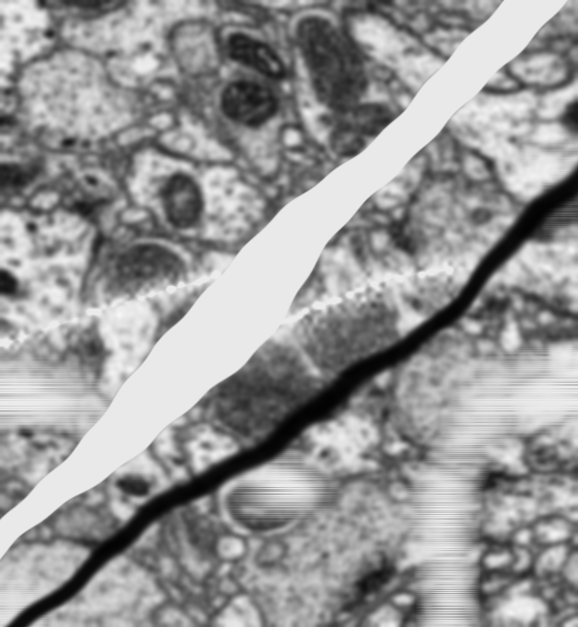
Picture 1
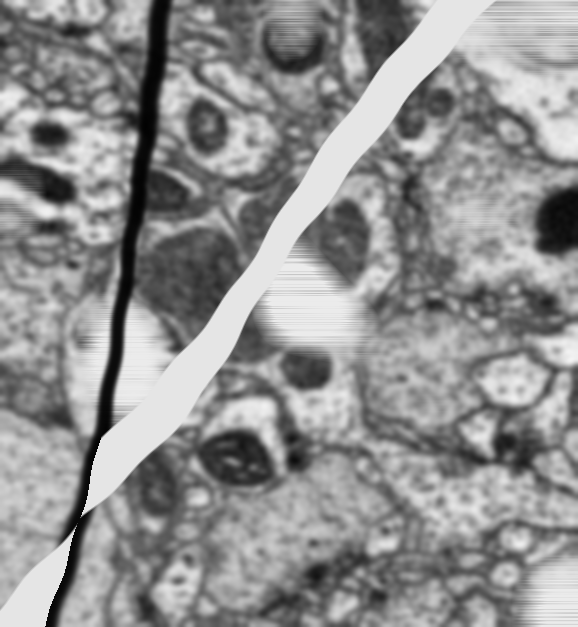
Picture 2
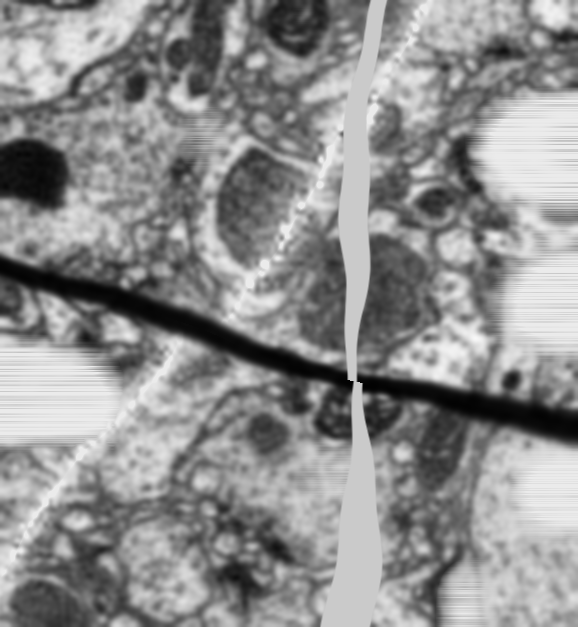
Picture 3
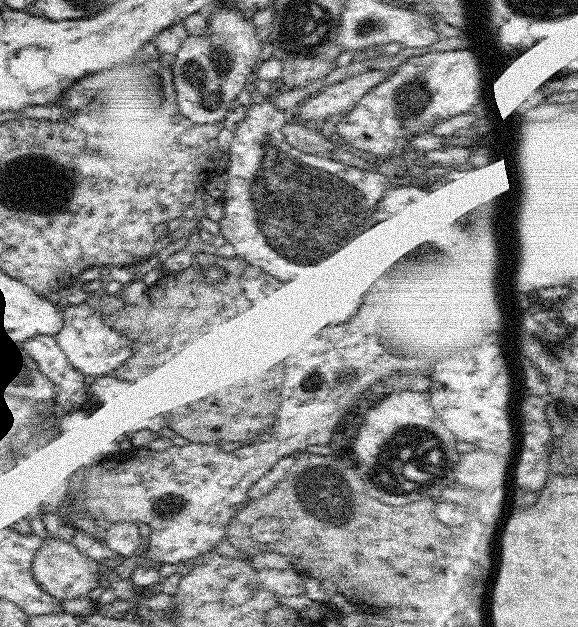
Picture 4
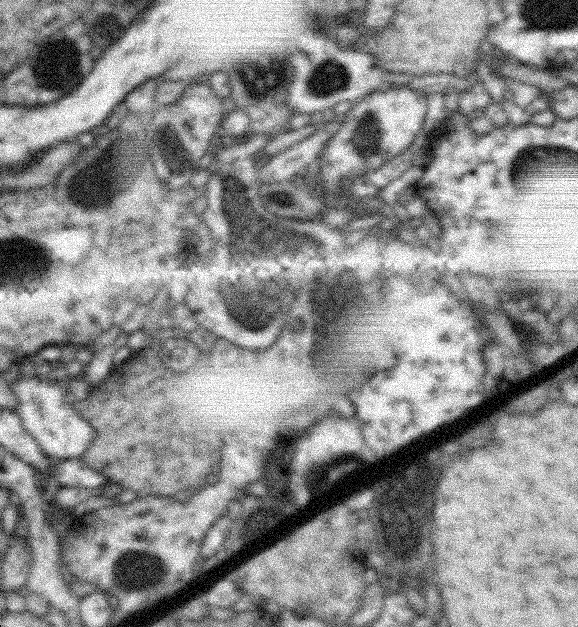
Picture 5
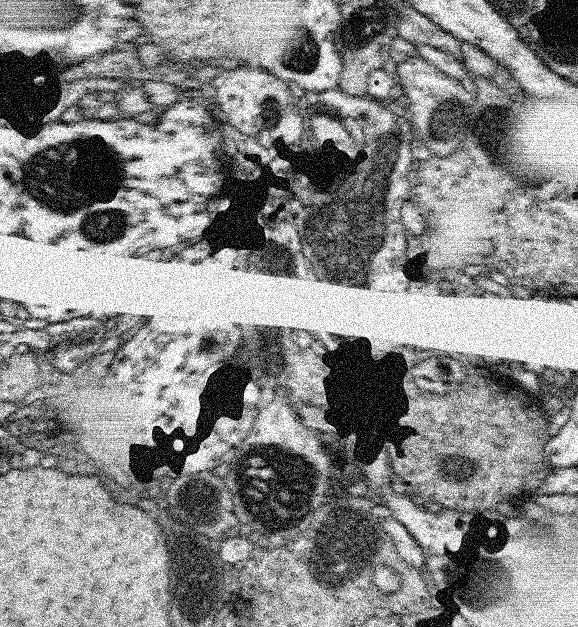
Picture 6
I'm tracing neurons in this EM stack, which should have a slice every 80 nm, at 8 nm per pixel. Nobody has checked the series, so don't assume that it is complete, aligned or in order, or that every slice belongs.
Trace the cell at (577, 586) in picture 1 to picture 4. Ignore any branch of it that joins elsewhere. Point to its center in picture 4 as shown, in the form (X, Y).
(57, 568)

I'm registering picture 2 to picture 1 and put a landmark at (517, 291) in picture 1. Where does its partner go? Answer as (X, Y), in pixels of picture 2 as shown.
(511, 288)

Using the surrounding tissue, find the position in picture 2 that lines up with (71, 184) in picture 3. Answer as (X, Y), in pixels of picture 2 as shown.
(534, 226)

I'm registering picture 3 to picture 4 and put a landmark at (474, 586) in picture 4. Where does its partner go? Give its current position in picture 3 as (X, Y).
(431, 502)

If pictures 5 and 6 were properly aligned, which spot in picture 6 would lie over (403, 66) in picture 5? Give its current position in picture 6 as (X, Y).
(238, 57)

